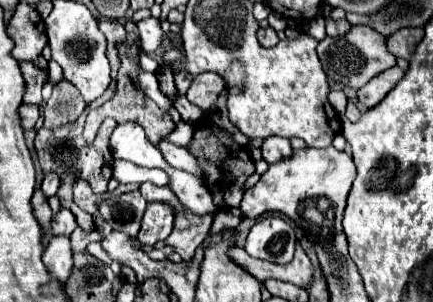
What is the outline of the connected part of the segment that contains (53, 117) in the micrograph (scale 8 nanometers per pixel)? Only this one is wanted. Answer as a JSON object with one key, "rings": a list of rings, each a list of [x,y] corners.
{"rings":[[[61,79],[57,85],[53,85],[53,93],[43,105],[43,127],[55,129],[57,125],[73,123],[85,107],[87,103],[81,97],[79,89]]]}

